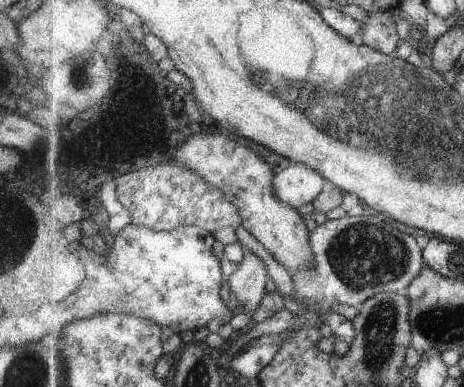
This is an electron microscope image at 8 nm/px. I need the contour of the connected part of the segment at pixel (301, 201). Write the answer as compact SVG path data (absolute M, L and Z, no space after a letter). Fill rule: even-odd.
M292 163L275 175L272 184L276 196L296 210L313 203L323 192L327 183L325 176L305 164Z

